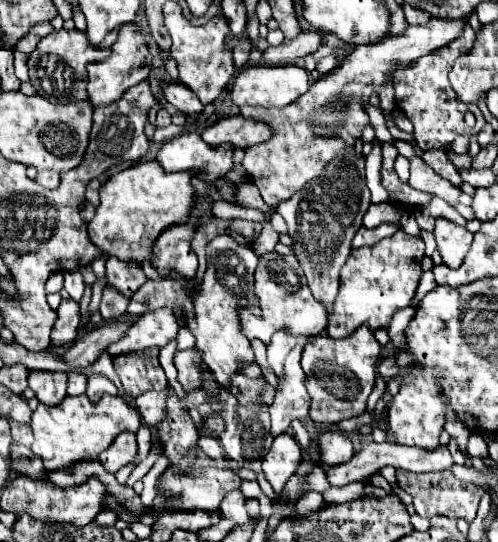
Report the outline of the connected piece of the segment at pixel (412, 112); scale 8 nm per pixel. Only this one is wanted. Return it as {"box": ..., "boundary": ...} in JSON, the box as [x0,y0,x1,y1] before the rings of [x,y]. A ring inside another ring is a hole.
{"box":[394,22,474,150],"boundary":[[[466,22],[462,34],[454,42],[450,42],[444,48],[438,48],[436,52],[432,52],[428,56],[418,58],[418,62],[414,62],[414,66],[394,72],[396,104],[402,108],[402,112],[408,116],[408,120],[414,124],[414,140],[422,150],[444,148],[444,146],[452,144],[452,140],[466,130],[464,116],[470,108],[464,106],[456,98],[454,90],[448,82],[448,72],[452,70],[454,60],[460,54],[466,54],[472,48],[472,44],[474,44],[474,30]],[[396,78],[398,78],[398,82],[396,82]]]}

